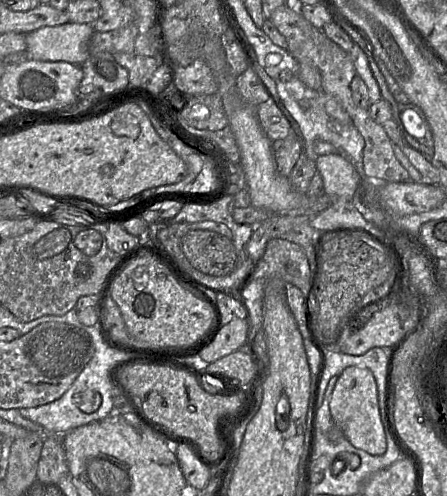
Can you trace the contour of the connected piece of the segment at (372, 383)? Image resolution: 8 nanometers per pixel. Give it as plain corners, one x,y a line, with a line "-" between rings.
349,366
338,376
330,400
330,412
335,424
351,444
372,455
386,452
387,441
381,418
377,383
371,370

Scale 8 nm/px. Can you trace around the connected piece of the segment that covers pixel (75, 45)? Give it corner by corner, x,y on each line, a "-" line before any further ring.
68,22
26,34
28,59
82,65
89,56
92,25

